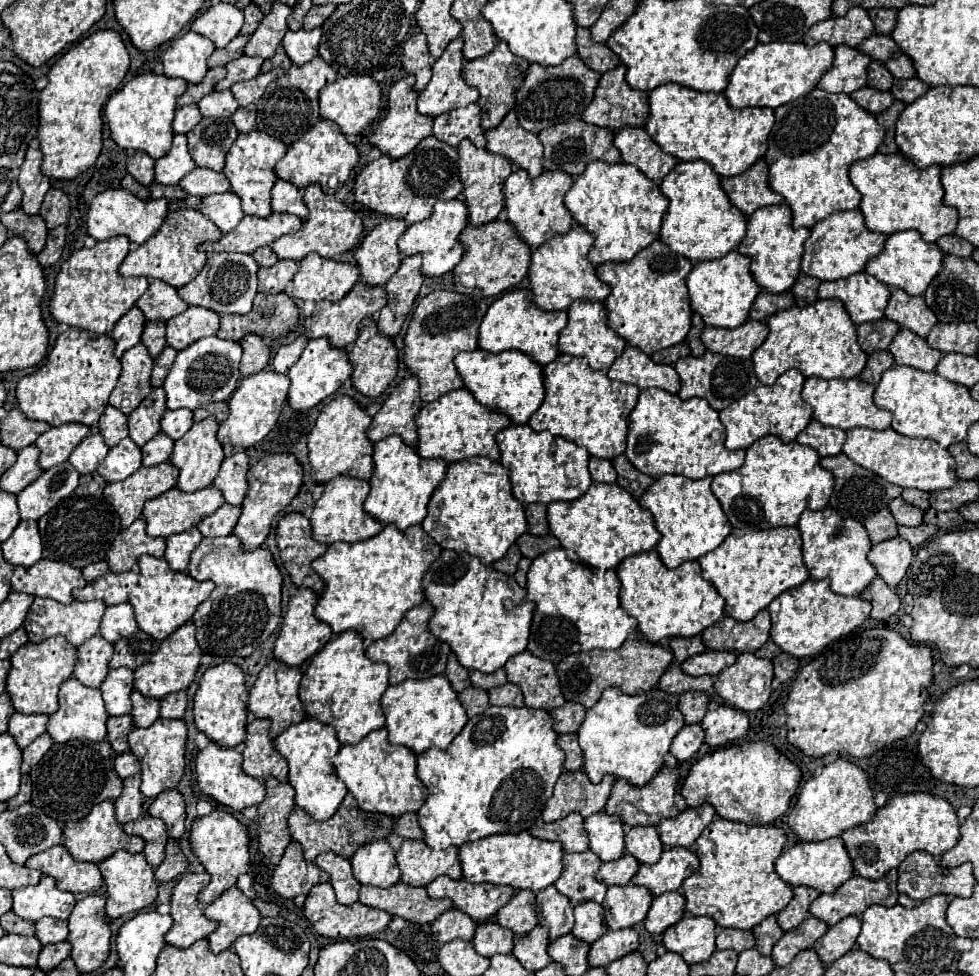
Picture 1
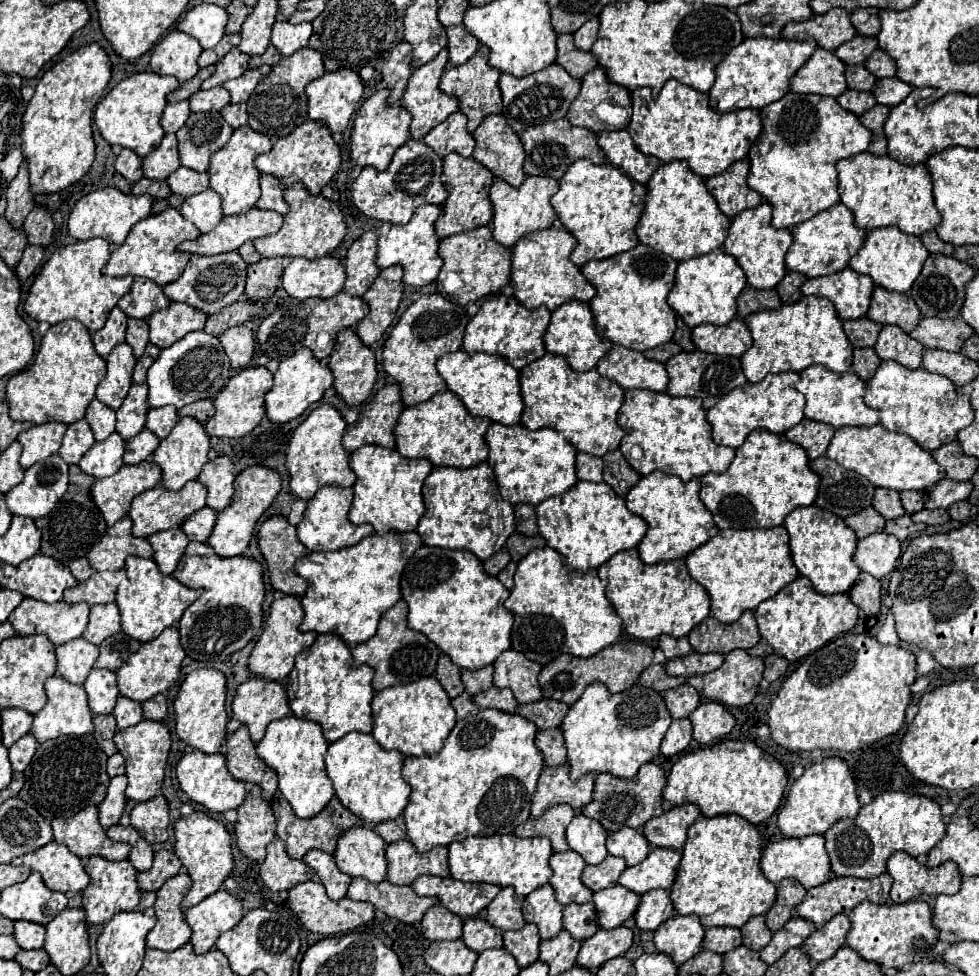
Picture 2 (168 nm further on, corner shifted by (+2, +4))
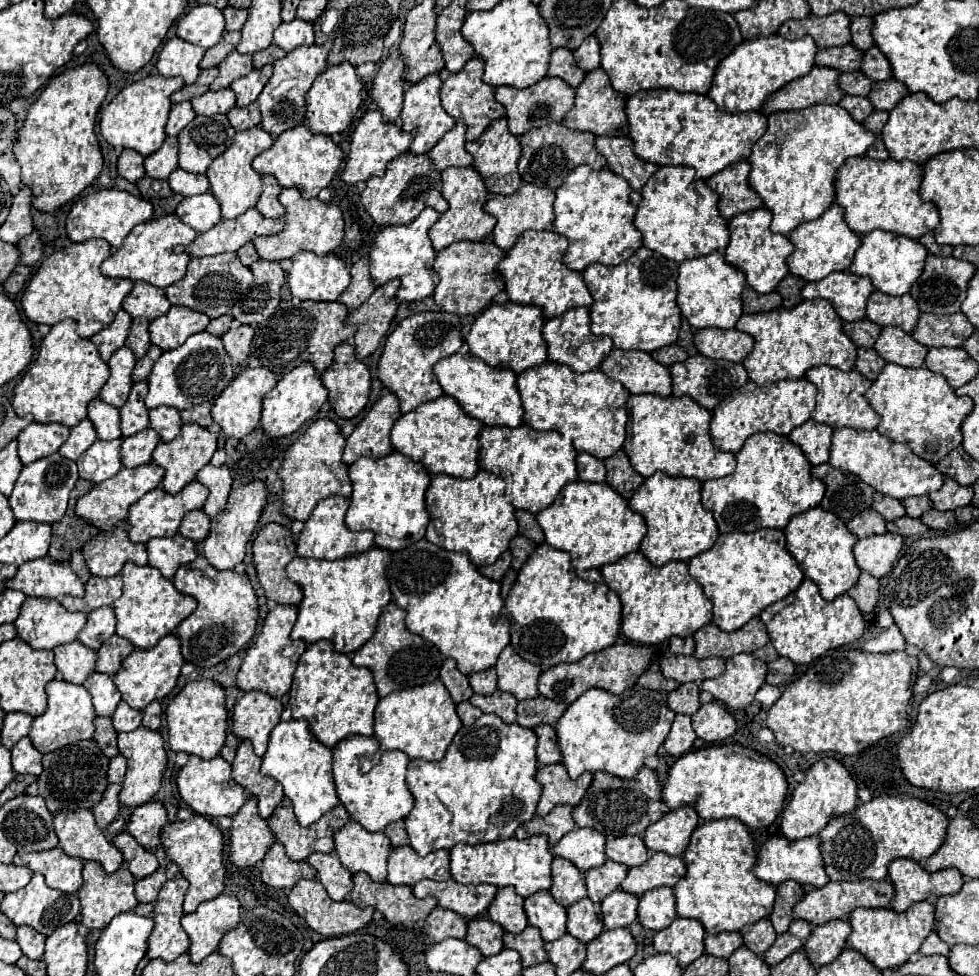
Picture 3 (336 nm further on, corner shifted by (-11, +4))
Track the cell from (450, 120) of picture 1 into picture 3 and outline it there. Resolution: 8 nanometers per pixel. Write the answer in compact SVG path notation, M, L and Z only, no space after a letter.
M457 120L457 124L433 146L429 158L439 170L445 170L449 166L469 166L473 164L473 156L465 152L465 142L465 124Z

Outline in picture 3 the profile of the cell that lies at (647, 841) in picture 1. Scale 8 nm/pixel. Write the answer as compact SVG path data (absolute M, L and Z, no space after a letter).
M619 836L609 840L605 854L609 860L615 860L627 866L641 866L649 858L649 850L641 836Z

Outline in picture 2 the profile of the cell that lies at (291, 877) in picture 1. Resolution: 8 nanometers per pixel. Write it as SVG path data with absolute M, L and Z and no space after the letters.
M272 840L266 850L268 854L260 866L260 878L270 890L290 890L292 886L308 882L316 876L302 860L292 860L286 854L282 840Z

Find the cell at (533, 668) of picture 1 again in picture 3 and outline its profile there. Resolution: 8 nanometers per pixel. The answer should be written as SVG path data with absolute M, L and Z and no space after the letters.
M507 646L501 652L495 670L499 676L499 690L515 694L517 700L529 700L533 696L539 696L537 682L543 670L537 664L531 664L517 656L517 652L513 652L513 646Z

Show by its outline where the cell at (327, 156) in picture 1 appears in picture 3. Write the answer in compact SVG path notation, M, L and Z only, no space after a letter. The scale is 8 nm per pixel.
M307 126L287 130L275 140L275 144L261 152L253 160L253 168L259 174L273 174L283 188L299 188L305 198L317 198L317 194L331 184L343 162L343 150L331 140L331 136L313 136Z

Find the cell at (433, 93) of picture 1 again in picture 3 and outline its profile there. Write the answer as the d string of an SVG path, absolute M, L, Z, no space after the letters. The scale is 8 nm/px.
M437 72L437 74L425 76L425 80L421 80L417 84L411 84L405 92L405 102L403 102L403 110L401 110L401 128L407 130L407 132L413 130L413 128L417 130L417 134L413 138L413 144L409 148L409 152L413 152L413 154L429 152L443 138L443 134L447 130L451 130L453 124L455 124L455 120L441 106L441 98L439 98L441 84L443 84L443 80Z

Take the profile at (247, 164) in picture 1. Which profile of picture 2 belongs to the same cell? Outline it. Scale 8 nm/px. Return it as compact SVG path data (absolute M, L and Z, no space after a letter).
M242 126L232 132L232 138L224 148L220 148L212 158L210 158L210 190L214 190L222 198L222 212L224 216L230 214L240 214L246 212L248 208L254 208L256 200L260 198L260 172L254 166L254 158L268 152L272 148L272 142L268 136Z

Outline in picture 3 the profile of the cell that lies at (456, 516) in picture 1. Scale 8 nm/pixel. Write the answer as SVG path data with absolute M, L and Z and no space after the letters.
M479 470L479 474L469 480L453 478L449 474L433 474L425 502L429 510L425 538L445 550L469 552L471 562L477 566L493 564L519 532L515 508L505 500L505 482L485 470Z

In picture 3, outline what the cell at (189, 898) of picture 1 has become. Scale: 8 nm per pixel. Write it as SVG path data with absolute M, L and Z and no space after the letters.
M183 876L163 884L159 892L159 908L155 904L155 928L149 936L149 958L175 960L189 950L189 936L181 928L183 918L183 896L189 888Z

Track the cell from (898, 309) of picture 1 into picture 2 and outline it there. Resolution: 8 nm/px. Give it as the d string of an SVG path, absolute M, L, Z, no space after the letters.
M874 288L866 316L874 322L894 324L900 326L904 332L912 332L912 328L920 320L920 310L908 294Z

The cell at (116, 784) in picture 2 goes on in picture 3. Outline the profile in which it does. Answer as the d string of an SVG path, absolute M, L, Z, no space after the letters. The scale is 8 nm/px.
M109 784L107 790L105 790L103 800L93 808L95 820L97 820L101 830L105 830L119 816L119 810L121 810L119 792L121 792L121 784Z

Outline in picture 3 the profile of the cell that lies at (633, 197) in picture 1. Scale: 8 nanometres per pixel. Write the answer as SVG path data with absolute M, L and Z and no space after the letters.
M587 164L585 166L577 166L567 180L561 184L561 188L557 190L557 198L555 198L555 222L553 222L553 230L567 236L569 240L569 248L565 252L565 264L571 270L579 270L583 272L589 264L621 264L625 260L629 260L629 256L633 256L633 252L643 246L641 242L641 232L637 232L635 224L633 224L633 216L637 214L637 204L641 204L641 194L631 190L629 184L625 184L623 176L615 176L613 172L609 172L609 168L603 170L593 170Z

